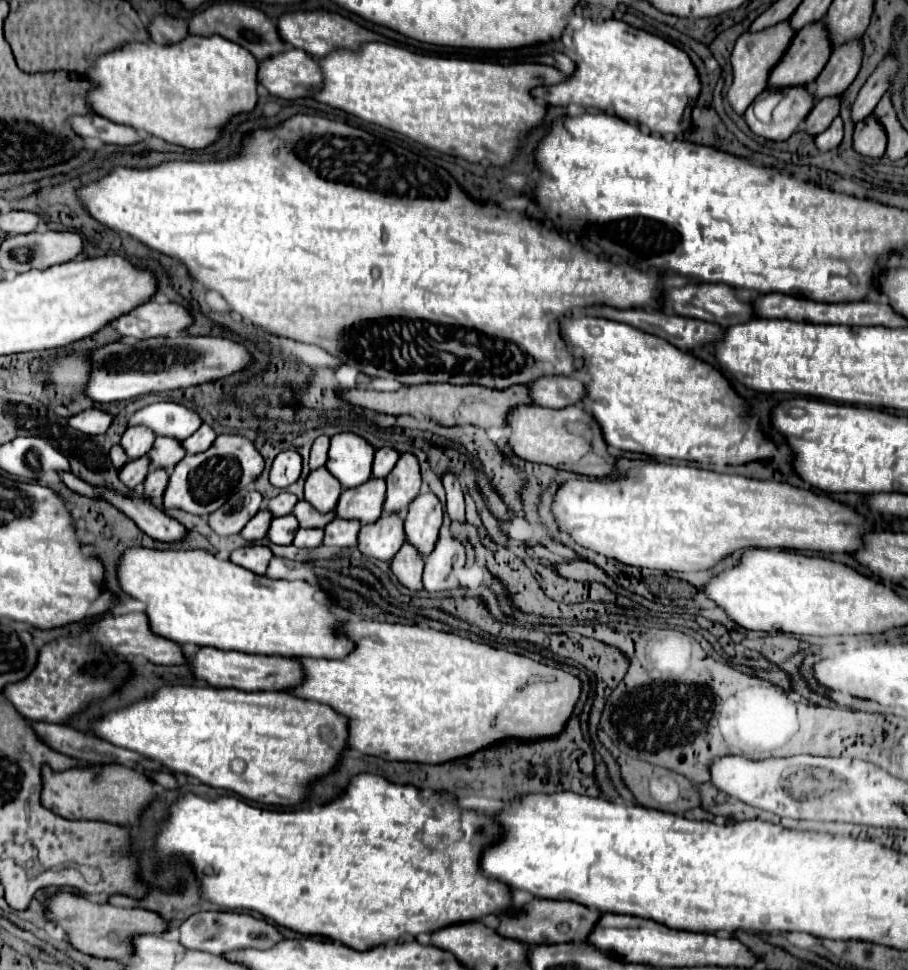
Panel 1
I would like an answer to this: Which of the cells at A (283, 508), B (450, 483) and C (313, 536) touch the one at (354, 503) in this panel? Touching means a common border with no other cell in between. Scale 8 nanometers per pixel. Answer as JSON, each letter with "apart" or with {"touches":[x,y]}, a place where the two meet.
{"A":"apart","B":"apart","C":"apart"}

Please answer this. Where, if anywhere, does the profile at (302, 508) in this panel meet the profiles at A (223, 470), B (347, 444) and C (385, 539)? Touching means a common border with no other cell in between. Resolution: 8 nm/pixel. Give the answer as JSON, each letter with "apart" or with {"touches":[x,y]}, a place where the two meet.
{"A":"apart","B":"apart","C":"apart"}

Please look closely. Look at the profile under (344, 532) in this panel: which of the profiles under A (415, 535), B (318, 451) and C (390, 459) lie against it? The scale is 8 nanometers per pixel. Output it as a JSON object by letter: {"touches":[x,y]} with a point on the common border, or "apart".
{"A":"apart","B":"apart","C":"apart"}

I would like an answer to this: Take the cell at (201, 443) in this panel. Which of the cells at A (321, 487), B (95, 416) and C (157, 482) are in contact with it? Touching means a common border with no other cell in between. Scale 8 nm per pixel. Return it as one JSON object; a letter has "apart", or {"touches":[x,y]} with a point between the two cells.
{"A":"apart","B":"apart","C":"apart"}

